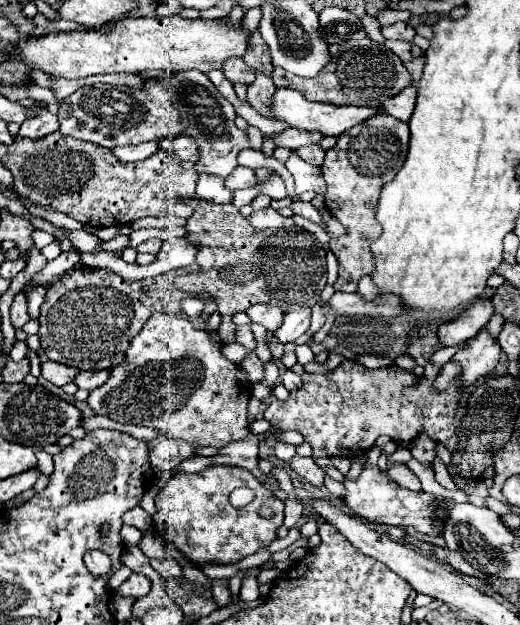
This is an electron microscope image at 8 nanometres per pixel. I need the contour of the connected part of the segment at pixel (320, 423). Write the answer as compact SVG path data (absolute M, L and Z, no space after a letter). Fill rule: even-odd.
M479 332L465 350L457 352L451 362L461 368L459 382L447 390L435 390L431 380L417 378L413 370L387 366L371 370L359 360L343 360L331 374L303 374L303 388L293 390L287 400L273 400L263 412L265 420L279 430L295 430L303 434L313 448L313 458L343 456L357 458L369 450L379 436L389 436L393 442L413 442L423 432L443 444L449 452L459 448L455 432L455 412L461 394L475 380L489 376L499 362L501 348L487 332Z

